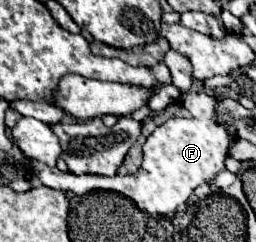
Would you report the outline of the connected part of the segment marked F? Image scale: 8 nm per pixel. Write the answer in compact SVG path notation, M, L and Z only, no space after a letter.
M188 92L188 94L182 94L182 104L190 110L192 118L172 118L168 122L164 122L162 126L158 126L146 140L144 144L144 160L142 160L142 166L138 168L136 174L130 174L130 176L74 176L70 172L60 172L58 168L50 168L50 166L42 166L40 162L34 162L34 172L38 178L40 184L48 186L48 188L56 188L56 190L72 190L74 194L86 194L90 190L114 190L114 192L120 192L124 196L128 196L130 200L134 200L134 204L156 216L170 216L174 212L178 212L182 206L186 206L186 200L190 196L194 196L194 190L210 180L214 180L220 172L226 170L226 160L228 160L228 152L230 152L230 146L234 144L236 140L236 128L230 126L230 124L220 124L218 122L218 100L212 96L212 94L206 94L206 92Z

